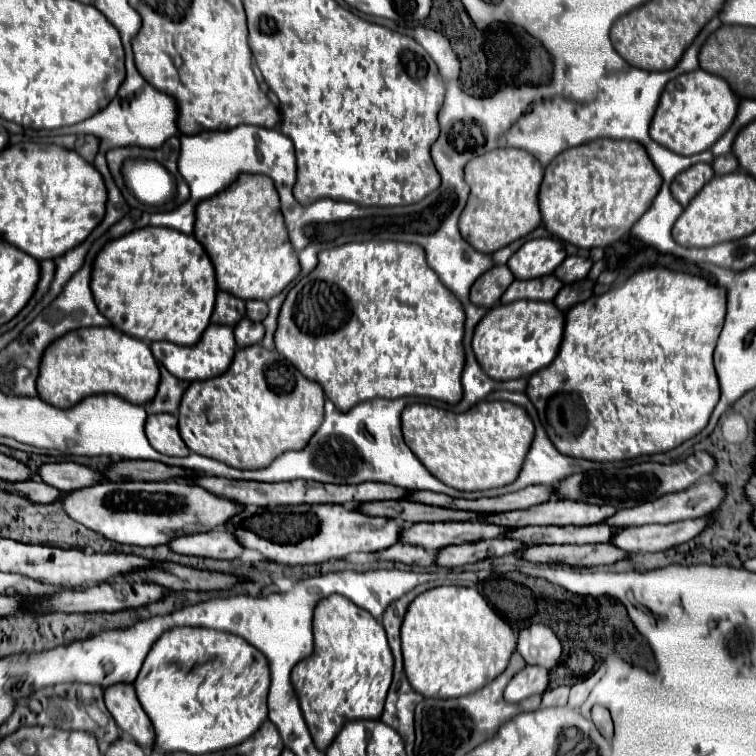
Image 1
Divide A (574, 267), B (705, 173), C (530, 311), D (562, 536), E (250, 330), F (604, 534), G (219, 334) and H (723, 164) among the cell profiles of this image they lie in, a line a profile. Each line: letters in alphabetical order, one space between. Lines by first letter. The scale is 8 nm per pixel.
A
B
C
D F
E
G
H

